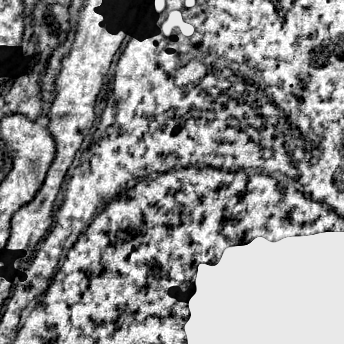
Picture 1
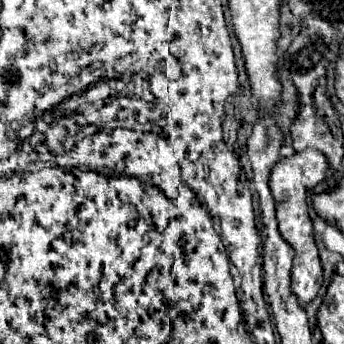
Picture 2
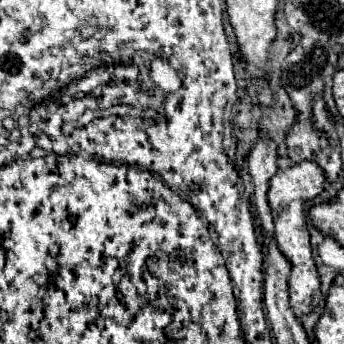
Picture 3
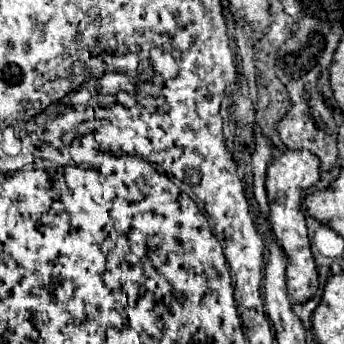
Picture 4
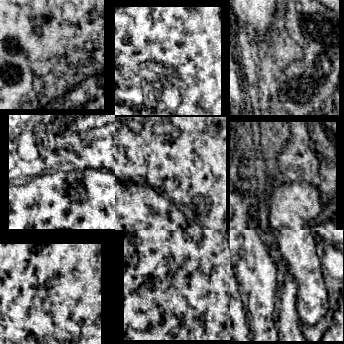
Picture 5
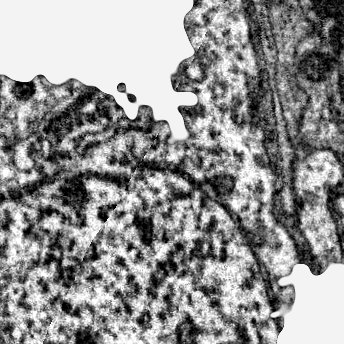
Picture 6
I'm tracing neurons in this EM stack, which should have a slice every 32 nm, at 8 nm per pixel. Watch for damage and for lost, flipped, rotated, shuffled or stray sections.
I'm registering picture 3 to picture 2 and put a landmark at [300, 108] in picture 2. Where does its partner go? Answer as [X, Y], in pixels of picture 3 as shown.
[300, 121]

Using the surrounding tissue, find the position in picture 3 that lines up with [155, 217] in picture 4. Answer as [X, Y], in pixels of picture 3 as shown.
[156, 228]

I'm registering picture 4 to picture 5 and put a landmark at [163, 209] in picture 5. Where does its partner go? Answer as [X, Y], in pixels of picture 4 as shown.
[154, 180]

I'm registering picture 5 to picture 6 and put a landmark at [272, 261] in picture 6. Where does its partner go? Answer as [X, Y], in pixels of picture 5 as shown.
[248, 279]

